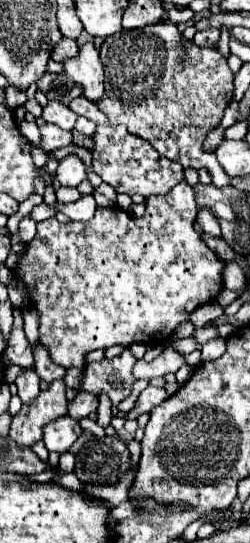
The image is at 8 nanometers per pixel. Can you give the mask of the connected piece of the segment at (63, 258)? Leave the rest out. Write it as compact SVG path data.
M183 180L167 196L161 196L161 198L159 196L149 196L145 200L145 206L147 206L147 210L145 210L145 214L141 218L135 218L135 216L123 212L121 208L111 206L111 208L97 208L95 216L89 222L67 222L67 224L61 224L57 218L43 220L37 226L35 240L31 244L27 244L27 252L19 258L19 274L17 276L27 286L29 298L33 300L33 304L39 310L39 316L41 316L39 318L41 320L39 340L47 346L51 358L57 364L61 364L65 368L83 368L85 366L83 358L85 358L87 352L99 350L99 348L105 350L105 348L111 348L115 344L121 344L121 346L129 346L133 342L139 342L139 344L163 344L181 322L189 320L189 316L191 316L191 312L195 312L195 308L199 308L205 302L213 300L223 290L223 268L225 268L225 264L215 256L213 250L207 248L207 244L201 240L201 236L193 228L195 218L197 218L197 208L195 208L195 198L193 198L191 186Z

